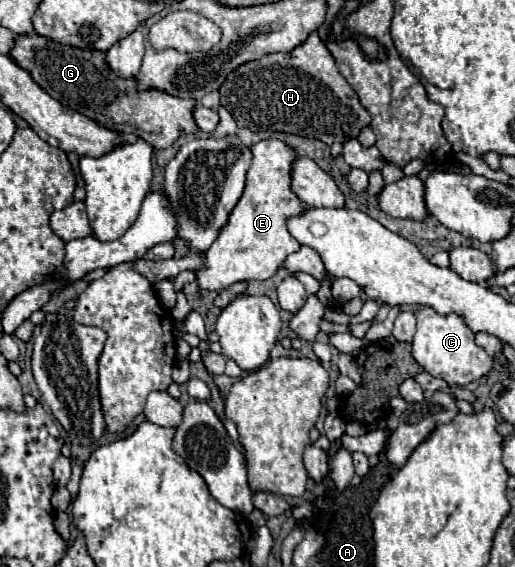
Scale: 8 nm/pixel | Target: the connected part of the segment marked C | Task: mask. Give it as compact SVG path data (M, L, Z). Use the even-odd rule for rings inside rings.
M424 306L418 314L418 326L412 340L412 356L414 360L436 378L446 380L448 384L460 384L466 386L474 380L480 380L490 368L492 358L474 342L474 332L458 318L458 314L438 314L434 308Z

